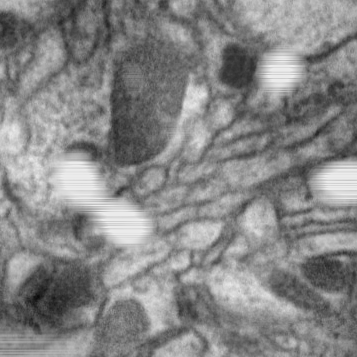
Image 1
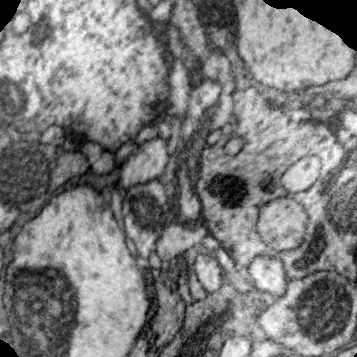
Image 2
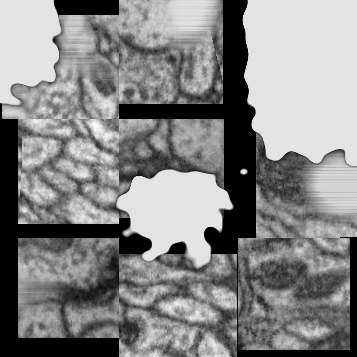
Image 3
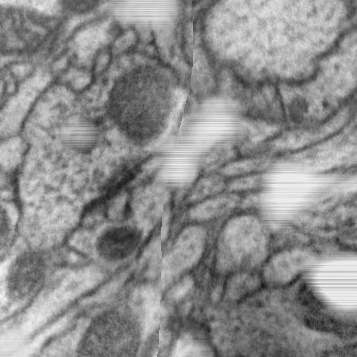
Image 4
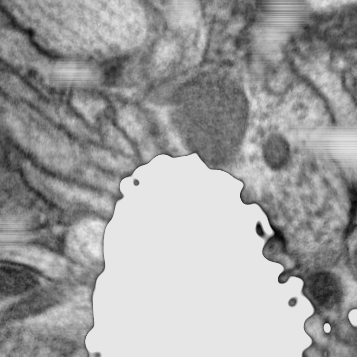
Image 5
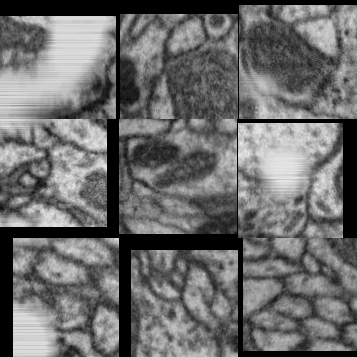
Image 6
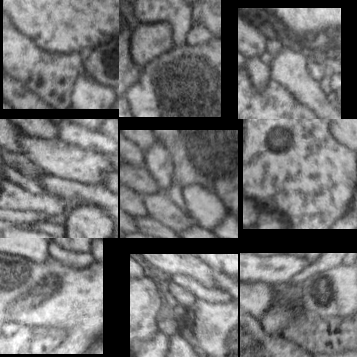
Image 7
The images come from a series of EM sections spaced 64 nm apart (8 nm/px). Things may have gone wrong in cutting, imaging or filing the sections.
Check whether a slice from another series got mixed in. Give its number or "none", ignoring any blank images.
2

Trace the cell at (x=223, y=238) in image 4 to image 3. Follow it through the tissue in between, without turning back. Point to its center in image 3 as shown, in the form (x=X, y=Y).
(x=215, y=354)

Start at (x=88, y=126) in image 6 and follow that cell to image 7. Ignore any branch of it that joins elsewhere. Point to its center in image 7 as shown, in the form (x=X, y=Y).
(x=254, y=297)

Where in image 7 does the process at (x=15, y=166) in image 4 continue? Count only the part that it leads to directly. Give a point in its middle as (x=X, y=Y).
(x=350, y=129)

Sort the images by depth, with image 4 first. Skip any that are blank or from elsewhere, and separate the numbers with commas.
4, 5, 7, 1, 6, 3

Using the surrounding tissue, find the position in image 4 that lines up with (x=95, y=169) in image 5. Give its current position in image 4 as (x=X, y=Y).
(x=244, y=177)

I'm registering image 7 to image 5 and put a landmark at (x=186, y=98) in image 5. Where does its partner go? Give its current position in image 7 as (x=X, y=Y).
(x=171, y=92)

